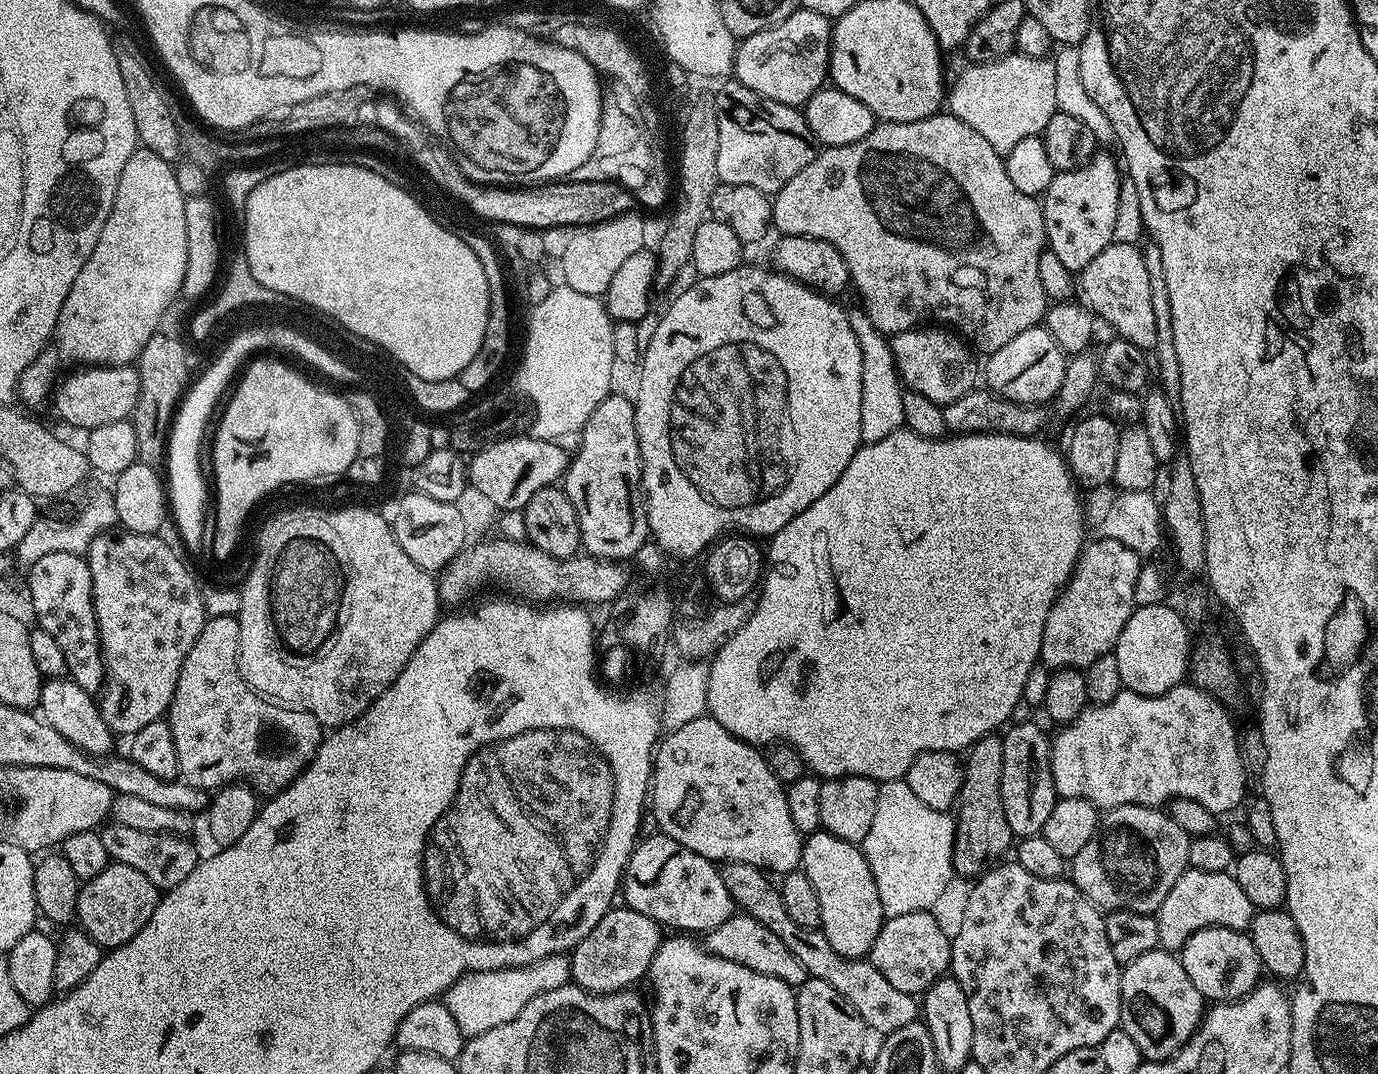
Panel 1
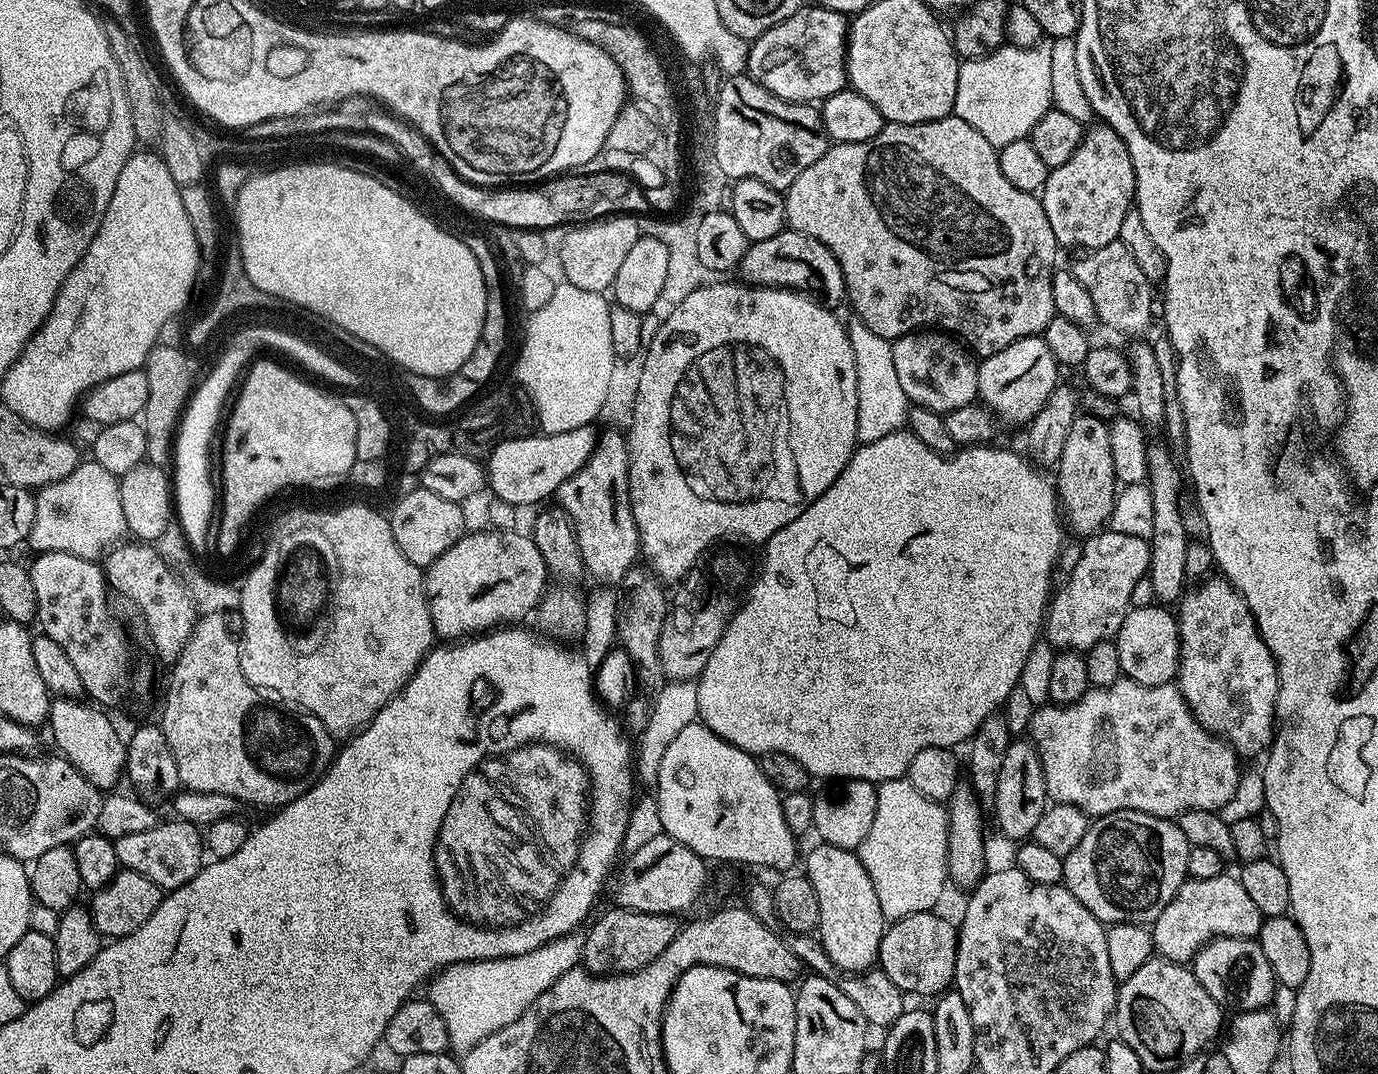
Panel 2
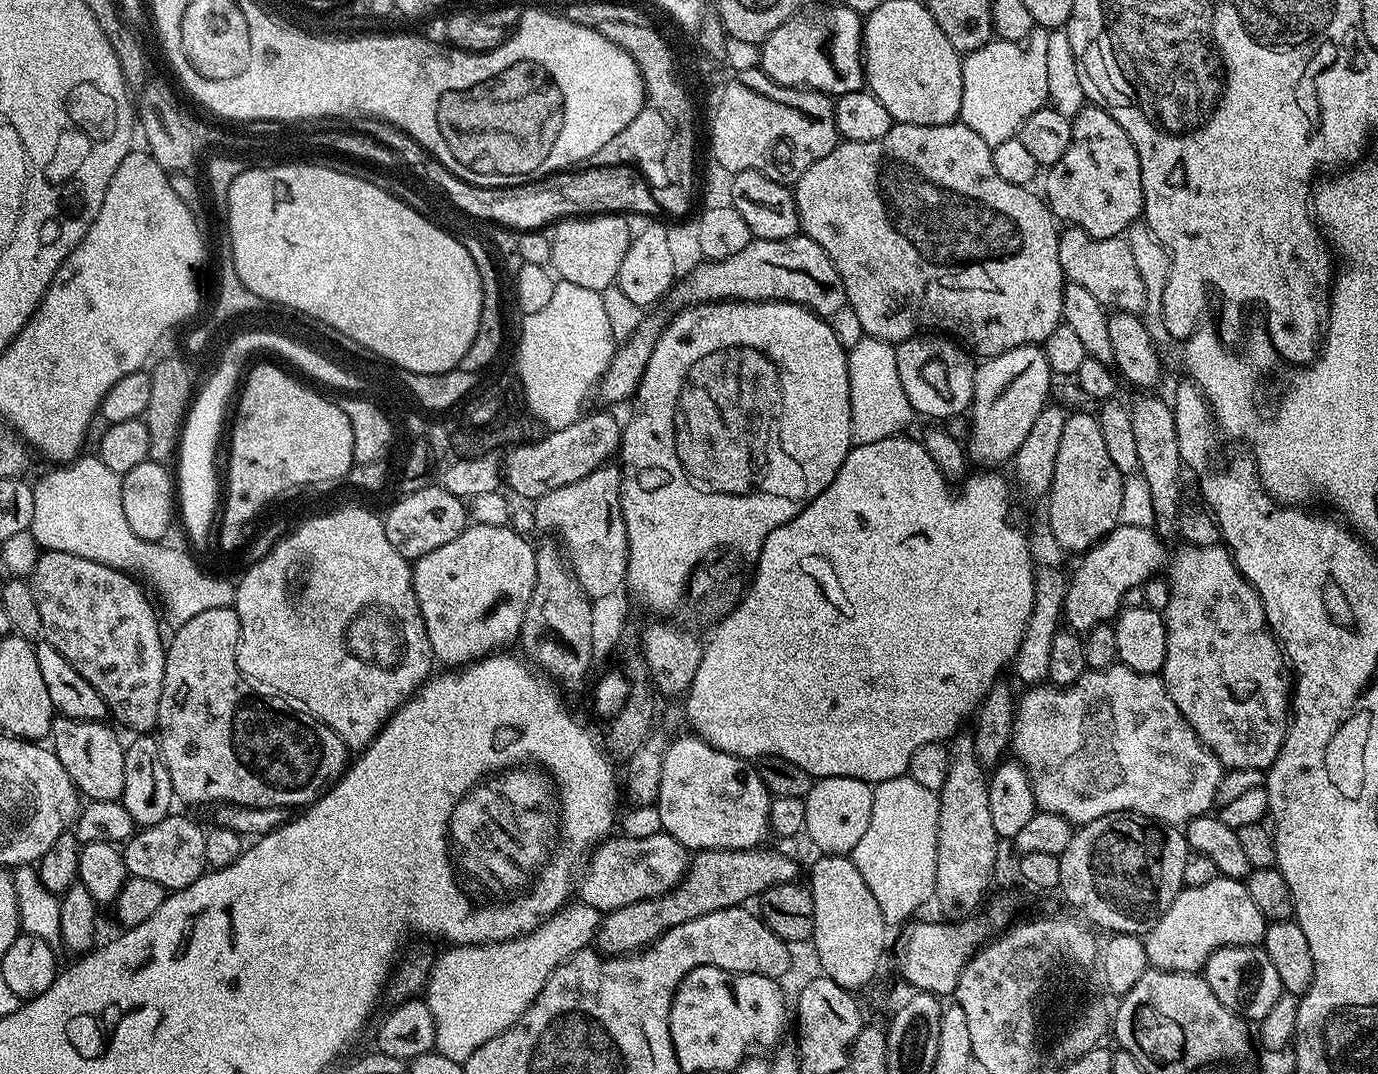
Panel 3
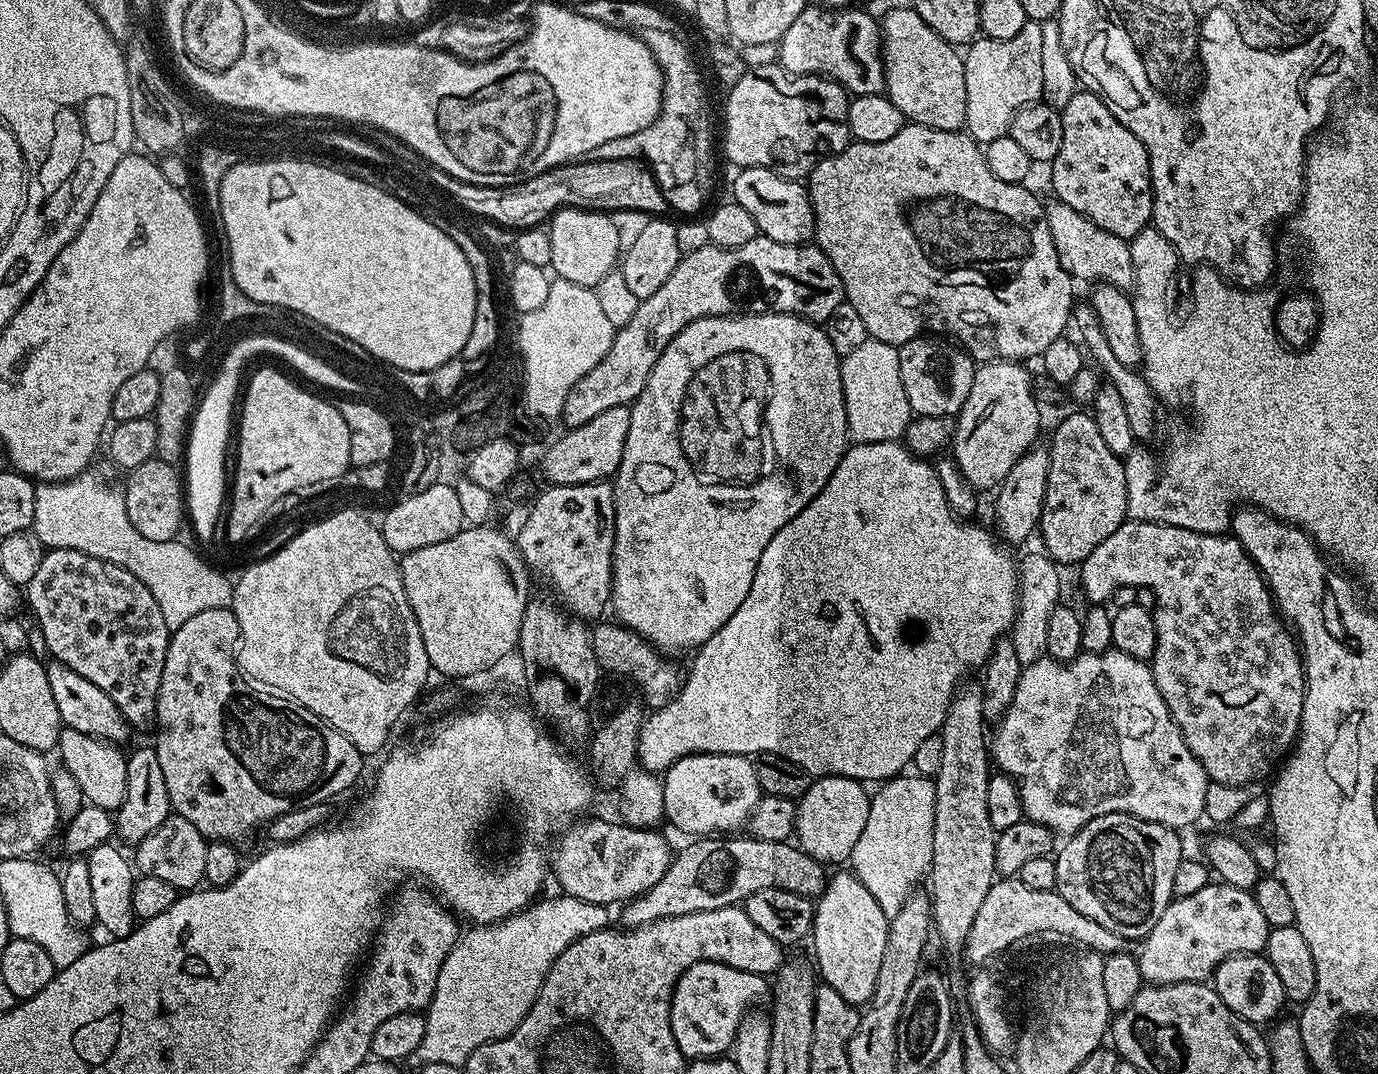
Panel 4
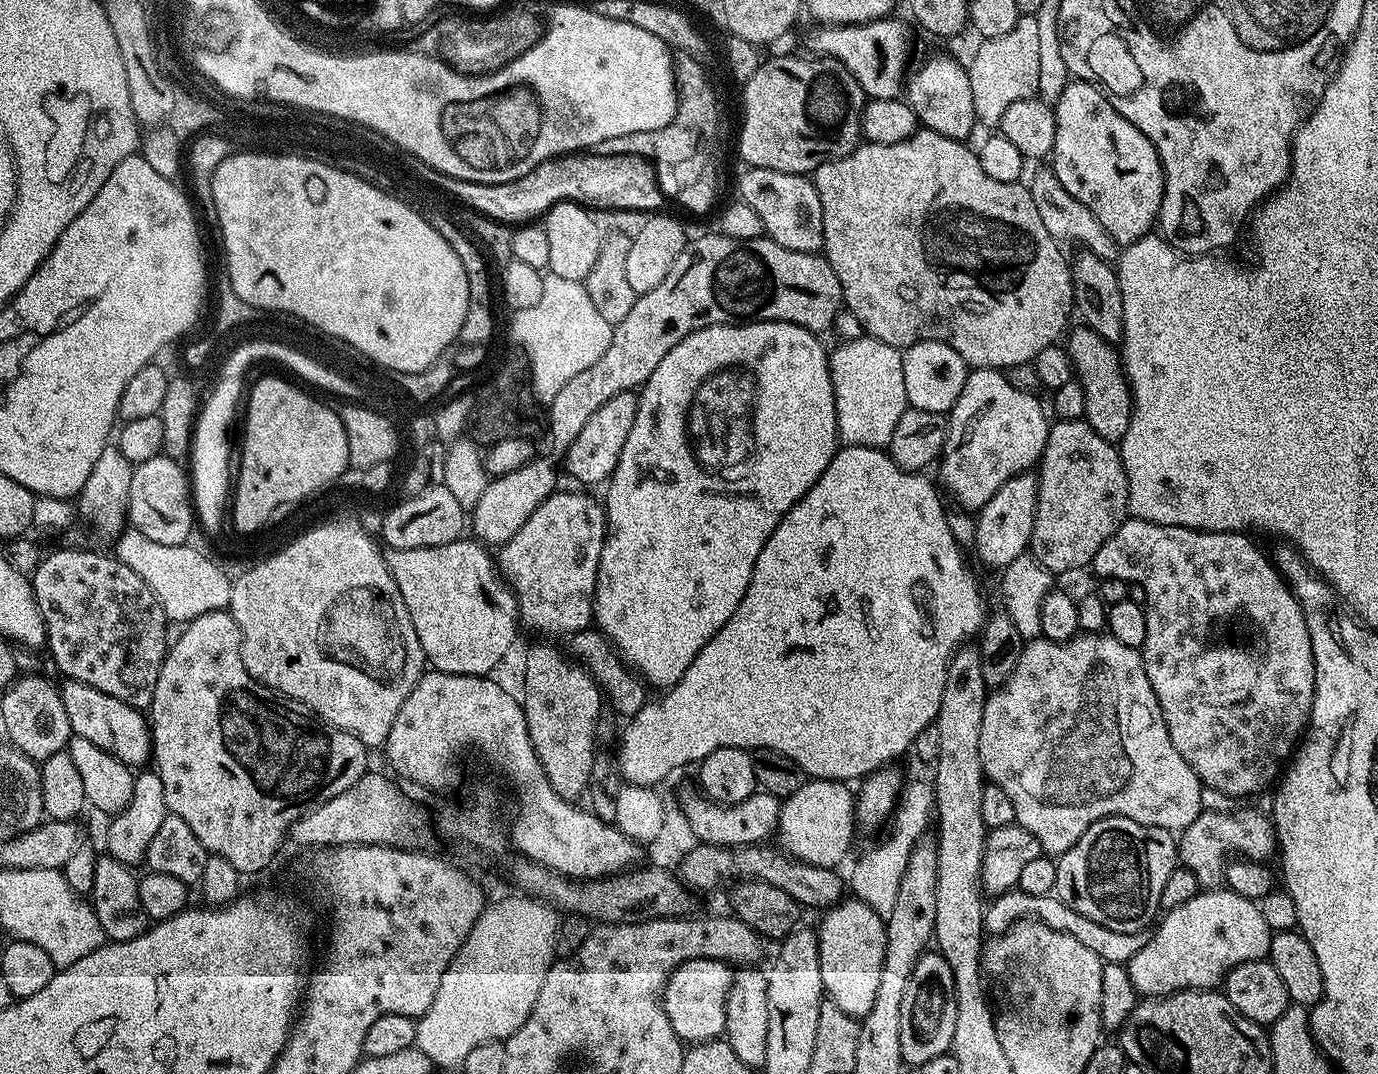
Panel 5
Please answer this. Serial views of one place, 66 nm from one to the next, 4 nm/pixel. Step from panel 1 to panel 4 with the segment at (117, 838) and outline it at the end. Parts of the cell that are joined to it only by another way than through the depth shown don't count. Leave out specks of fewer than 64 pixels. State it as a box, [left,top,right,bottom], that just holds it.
[135,814,208,890]

